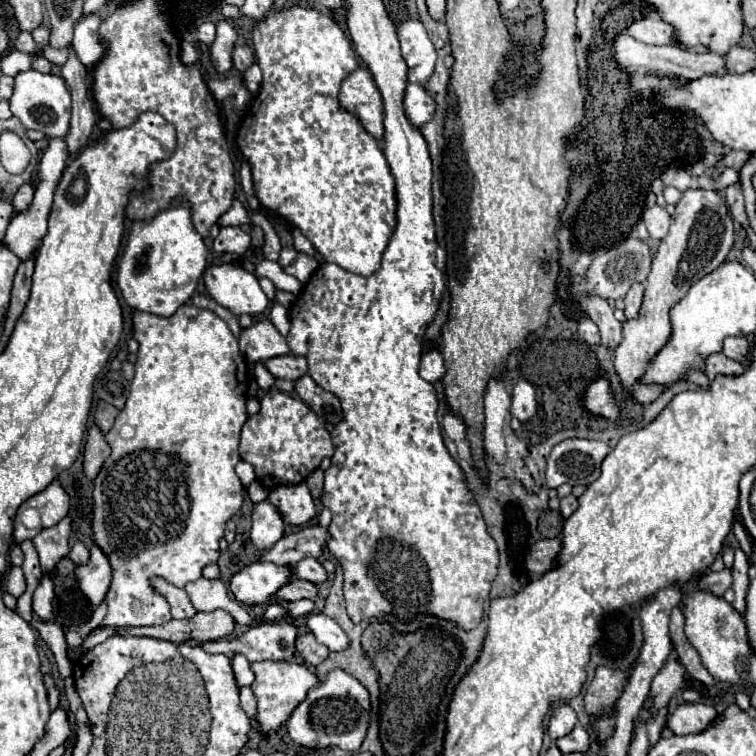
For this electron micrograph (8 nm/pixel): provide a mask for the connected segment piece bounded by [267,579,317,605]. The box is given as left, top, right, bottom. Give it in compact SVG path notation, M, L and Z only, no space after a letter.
M291 579L287 585L283 585L267 605L273 605L277 601L297 601L297 599L315 599L317 597L317 587L313 583L305 583L303 579Z

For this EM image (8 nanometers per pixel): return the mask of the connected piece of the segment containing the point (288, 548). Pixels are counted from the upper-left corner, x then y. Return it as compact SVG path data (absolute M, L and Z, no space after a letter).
M321 525L305 527L297 533L281 537L273 549L263 553L261 561L273 561L277 565L293 565L303 557L323 557L327 541L331 539L329 531Z

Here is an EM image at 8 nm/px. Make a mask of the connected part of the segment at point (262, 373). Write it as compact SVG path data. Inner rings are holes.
M257 363L257 367L255 367L255 379L257 379L257 383L259 383L259 387L263 391L269 391L273 387L273 381L275 381L275 377L263 367L263 363Z

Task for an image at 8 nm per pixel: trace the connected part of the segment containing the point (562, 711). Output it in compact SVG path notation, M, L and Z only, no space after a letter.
M559 703L553 713L551 713L551 721L549 721L549 735L551 739L559 739L569 735L569 731L575 727L577 723L577 715L573 711L571 705L567 703Z

